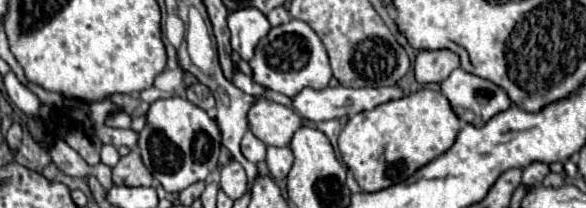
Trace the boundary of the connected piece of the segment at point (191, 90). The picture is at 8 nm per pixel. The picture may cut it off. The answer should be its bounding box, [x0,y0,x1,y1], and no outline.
[186,83,214,111]

